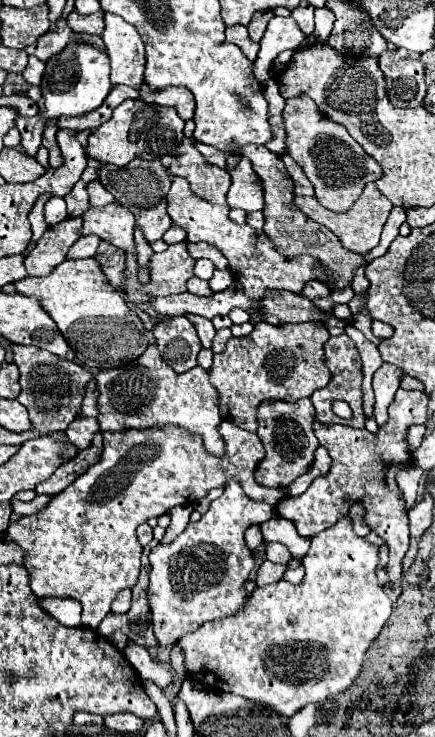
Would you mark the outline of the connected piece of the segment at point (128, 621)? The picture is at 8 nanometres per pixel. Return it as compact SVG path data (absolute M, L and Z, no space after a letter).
M145 591L141 595L133 595L133 605L131 609L121 615L113 615L109 613L97 633L103 635L105 639L111 637L113 631L123 631L133 643L141 645L141 647L151 647L151 645L157 645L157 639L153 635L153 623L151 623L151 613L149 613L149 607L147 607L147 601L145 601Z

